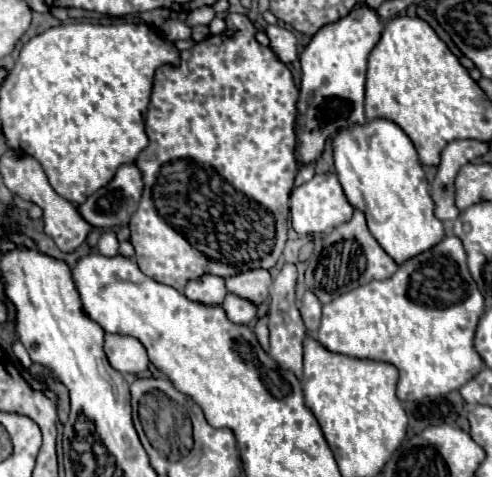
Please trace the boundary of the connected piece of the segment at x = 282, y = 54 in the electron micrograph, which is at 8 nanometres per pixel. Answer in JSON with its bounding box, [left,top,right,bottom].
[265,26,297,64]

